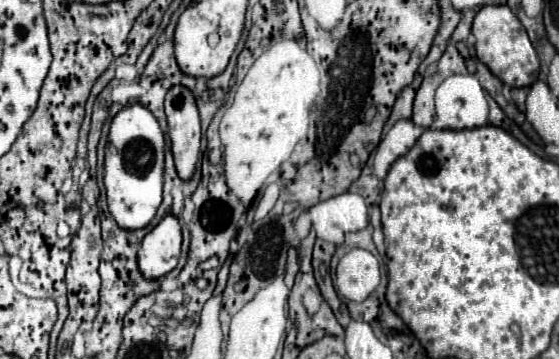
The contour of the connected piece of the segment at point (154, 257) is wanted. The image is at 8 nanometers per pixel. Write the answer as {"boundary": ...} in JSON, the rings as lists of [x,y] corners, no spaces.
{"boundary":[[[167,213],[159,225],[145,235],[139,249],[139,267],[147,279],[159,279],[161,275],[177,267],[181,253],[181,225],[173,213]]]}

